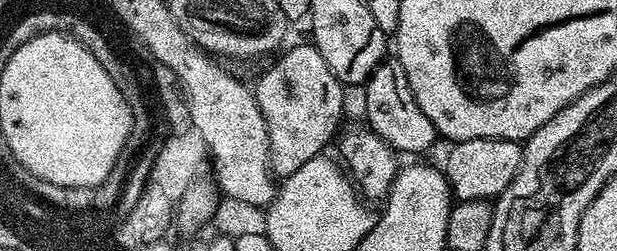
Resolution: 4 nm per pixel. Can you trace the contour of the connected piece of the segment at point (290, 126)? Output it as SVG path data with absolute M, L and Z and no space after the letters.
M312 44L293 46L255 85L257 103L263 112L263 120L269 133L269 168L278 179L284 180L291 172L299 172L307 160L318 157L321 150L338 133L337 125L343 119L343 84L327 68L327 60Z

